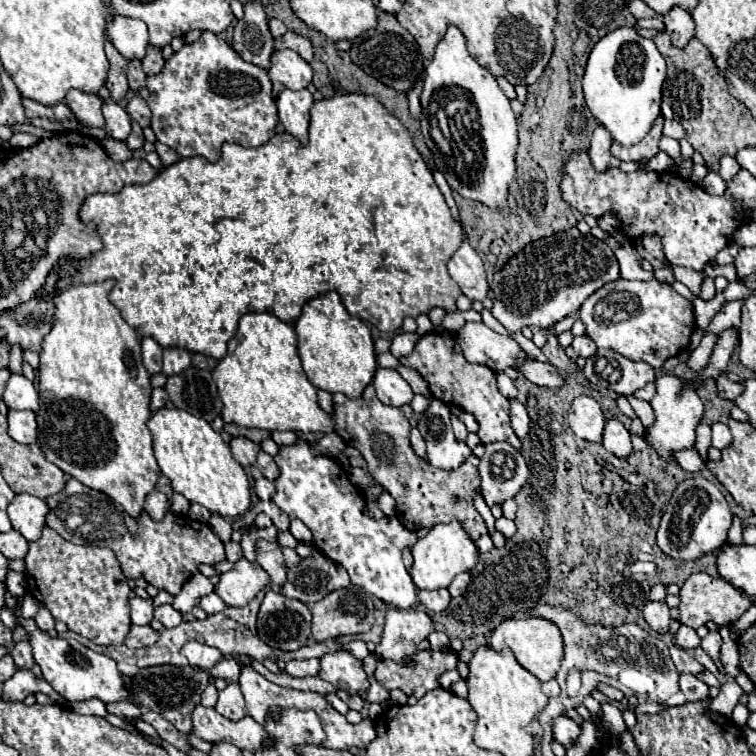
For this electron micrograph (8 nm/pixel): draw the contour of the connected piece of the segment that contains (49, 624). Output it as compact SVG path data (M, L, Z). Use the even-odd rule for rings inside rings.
M41 607L39 613L35 615L35 623L39 625L39 629L43 629L43 631L47 631L47 633L51 633L51 635L57 633L57 631L55 631L55 621L53 621L51 613L49 613L45 607Z

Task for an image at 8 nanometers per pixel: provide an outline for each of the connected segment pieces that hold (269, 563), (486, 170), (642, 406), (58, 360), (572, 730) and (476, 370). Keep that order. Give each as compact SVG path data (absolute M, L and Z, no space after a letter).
M259 539L257 541L257 563L267 571L273 585L277 585L277 587L285 585L287 567L285 567L285 561L283 561L283 555L281 555L281 549L277 543Z
M451 25L447 29L445 39L437 45L435 57L431 65L427 65L423 75L423 91L421 91L421 131L429 151L433 153L435 167L445 175L449 187L457 191L461 197L479 201L493 211L501 211L507 207L509 185L515 177L515 151L517 151L517 119L511 111L509 99L497 85L497 79L481 67L469 53L465 45L463 33Z
M629 395L627 399L629 399L629 403L631 403L633 411L637 413L637 417L641 419L641 423L643 423L645 427L651 427L651 425L653 425L653 421L655 421L655 415L653 415L653 409L651 409L651 405L649 405L649 403L645 403L643 399L637 399L637 397L633 397L633 395Z
M103 281L103 283L93 283L93 285L73 285L67 291L59 293L55 297L55 325L51 329L51 333L45 335L43 339L43 353L41 353L41 369L39 369L39 399L41 399L41 409L37 413L37 425L39 425L39 445L43 449L43 453L47 455L47 459L51 463L55 463L57 467L61 467L67 475L75 477L77 481L81 481L83 485L105 493L107 497L111 497L113 501L121 503L123 509L131 515L131 517L139 517L143 511L143 501L145 495L153 491L157 477L159 477L159 465L153 457L153 437L147 429L147 421L151 417L149 411L149 399L151 399L151 383L149 383L149 373L145 371L143 363L141 363L141 341L139 335L135 333L133 327L129 327L125 323L125 319L121 317L119 309L113 307L107 299L111 287L115 285L115 281Z
M561 715L561 717L557 717L557 719L553 721L553 735L555 735L555 739L557 739L561 745L569 747L569 745L575 745L575 741L579 739L581 727L579 727L573 719Z
M431 331L417 341L417 345L409 357L401 357L399 361L405 367L411 367L421 373L421 377L429 383L429 391L435 399L471 413L479 423L477 435L479 435L481 443L487 445L493 441L507 441L515 449L521 449L521 441L513 433L511 423L509 423L509 399L499 393L497 383L495 383L497 373L485 365L473 365L473 363L465 361L455 333Z

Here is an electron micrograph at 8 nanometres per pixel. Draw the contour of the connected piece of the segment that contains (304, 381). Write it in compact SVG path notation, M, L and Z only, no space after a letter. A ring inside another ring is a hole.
M247 313L239 321L235 337L229 341L227 355L219 359L213 381L223 401L221 417L251 429L297 431L297 433L333 433L333 417L317 403L317 389L303 373L297 355L295 329L271 313Z

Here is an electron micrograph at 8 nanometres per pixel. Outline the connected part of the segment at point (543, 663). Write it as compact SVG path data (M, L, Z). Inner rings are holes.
M529 617L529 619L507 619L501 625L495 627L495 631L491 633L491 641L489 645L495 651L501 651L505 647L509 647L513 651L513 655L517 657L519 665L525 667L529 673L533 673L539 681L549 681L557 675L559 671L559 663L563 659L563 639L559 629L541 617Z

